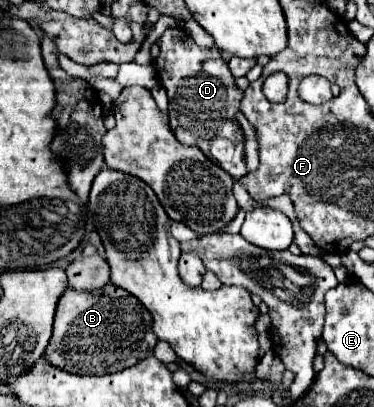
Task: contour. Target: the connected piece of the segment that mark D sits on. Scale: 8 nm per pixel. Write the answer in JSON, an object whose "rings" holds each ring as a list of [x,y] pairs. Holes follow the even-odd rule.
{"rings":[[[166,29],[164,35],[158,39],[158,47],[160,55],[154,61],[154,69],[158,71],[158,81],[162,83],[170,99],[168,117],[172,133],[182,145],[196,145],[200,151],[206,153],[210,161],[220,165],[232,177],[244,177],[248,173],[244,167],[244,135],[234,119],[234,113],[240,107],[242,91],[236,87],[226,63],[222,63],[220,51],[216,47],[200,49],[182,29]],[[218,137],[224,137],[234,145],[232,163],[218,163],[212,157],[212,143]]]}

